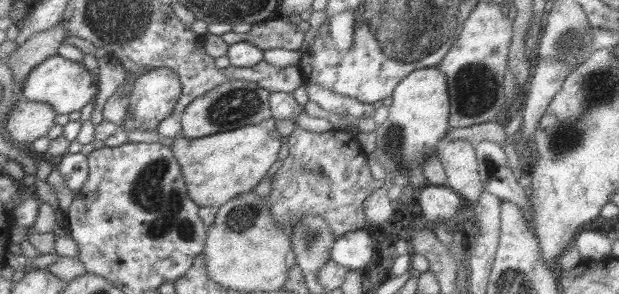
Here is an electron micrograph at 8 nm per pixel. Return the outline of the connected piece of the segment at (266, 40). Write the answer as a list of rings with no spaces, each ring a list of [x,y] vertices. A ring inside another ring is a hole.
[[[289,18],[269,19],[264,22],[255,22],[254,27],[247,34],[229,32],[223,38],[231,45],[241,42],[255,44],[263,50],[287,48],[287,50],[300,50],[305,44],[307,31],[311,30],[311,22],[305,20],[294,24]]]

